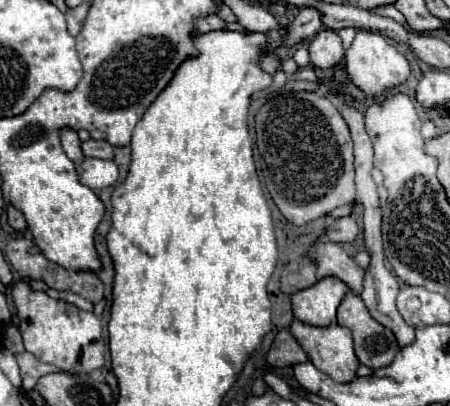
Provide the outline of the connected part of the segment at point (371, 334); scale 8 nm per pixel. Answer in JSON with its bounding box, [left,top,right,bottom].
[338,293,400,369]

